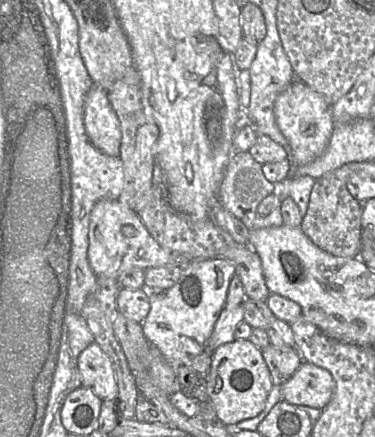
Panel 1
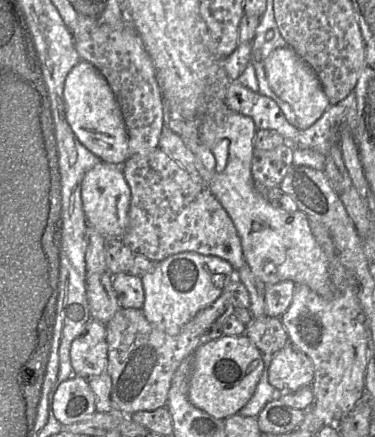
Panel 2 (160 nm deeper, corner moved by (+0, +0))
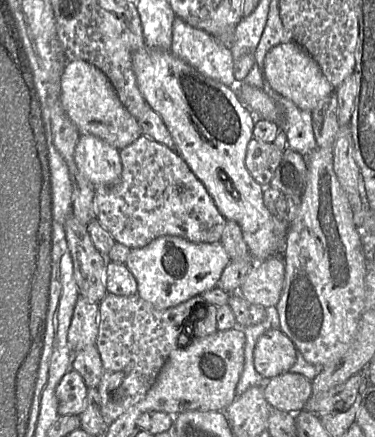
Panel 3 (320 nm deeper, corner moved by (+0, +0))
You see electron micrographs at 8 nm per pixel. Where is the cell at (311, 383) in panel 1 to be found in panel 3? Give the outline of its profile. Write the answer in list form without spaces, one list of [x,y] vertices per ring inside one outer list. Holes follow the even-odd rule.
[[[270,328],[256,342],[254,367],[261,376],[271,379],[290,371],[297,352],[295,344],[280,329]]]

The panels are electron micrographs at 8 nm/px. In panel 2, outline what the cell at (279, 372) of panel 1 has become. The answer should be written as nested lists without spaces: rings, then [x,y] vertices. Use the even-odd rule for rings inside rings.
[[[261,316],[246,325],[244,333],[262,354],[274,355],[290,344],[280,318]]]

